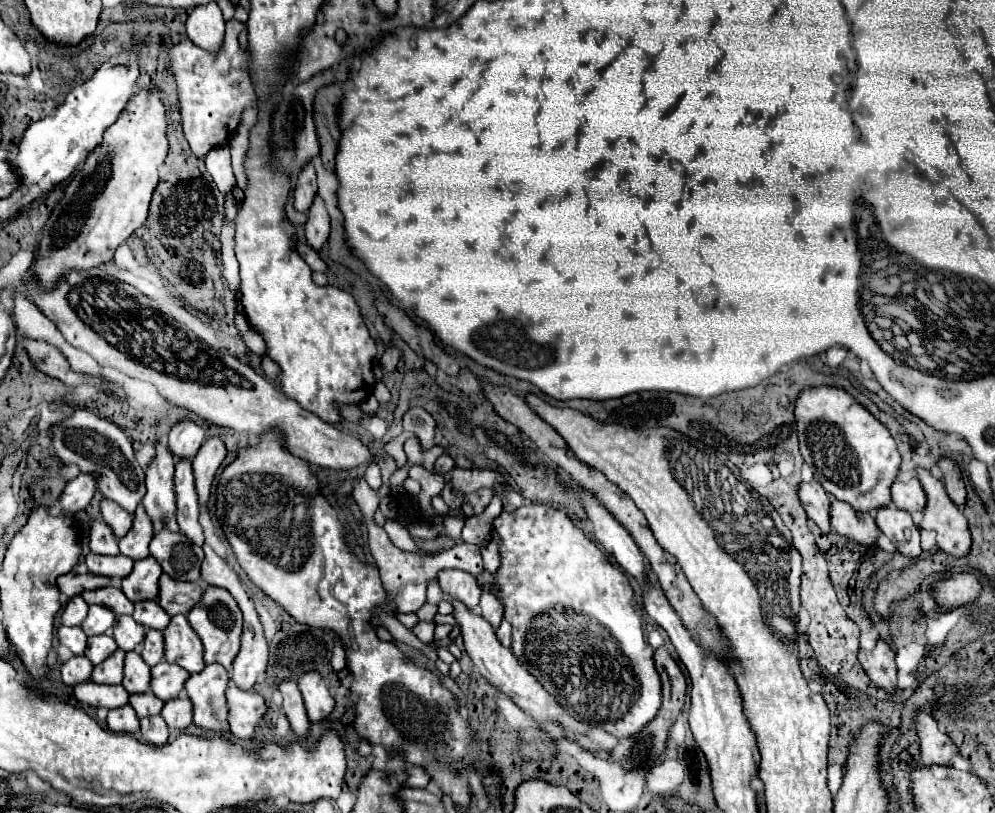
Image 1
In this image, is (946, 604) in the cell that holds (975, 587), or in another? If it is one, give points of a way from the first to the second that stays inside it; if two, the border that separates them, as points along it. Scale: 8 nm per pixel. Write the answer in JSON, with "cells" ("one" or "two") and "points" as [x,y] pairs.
{"cells":"one","points":[[960,594]]}

